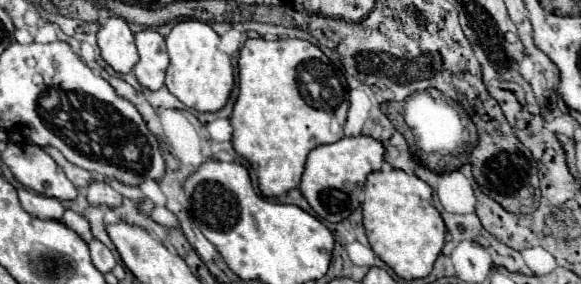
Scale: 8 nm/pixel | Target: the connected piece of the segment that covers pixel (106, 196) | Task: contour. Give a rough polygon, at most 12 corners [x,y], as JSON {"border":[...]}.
{"border":[[92,181],[88,203],[116,207],[124,197],[104,181]]}

